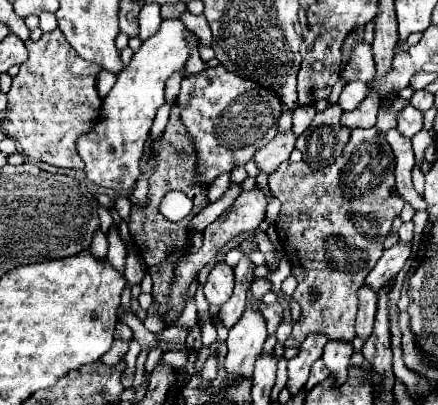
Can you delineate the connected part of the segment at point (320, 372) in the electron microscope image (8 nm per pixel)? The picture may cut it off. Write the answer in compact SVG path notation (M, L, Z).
M319 359L319 361L313 363L313 367L311 367L311 375L309 375L309 381L307 381L305 387L307 387L307 389L313 389L317 383L325 381L327 377L329 377L329 371L327 371L323 359Z

